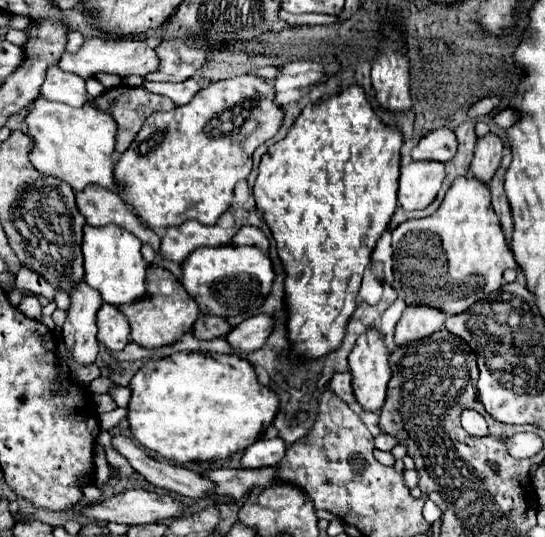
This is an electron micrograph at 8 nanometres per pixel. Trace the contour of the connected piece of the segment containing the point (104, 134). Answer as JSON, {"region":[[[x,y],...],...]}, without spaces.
{"region":[[[39,96],[29,106],[25,124],[33,140],[29,160],[35,168],[39,168],[39,172],[57,176],[59,180],[69,182],[75,190],[83,190],[87,184],[99,184],[103,188],[117,190],[111,160],[111,152],[115,150],[117,124],[109,112],[93,106],[91,96],[87,96],[81,108],[49,102]]]}

